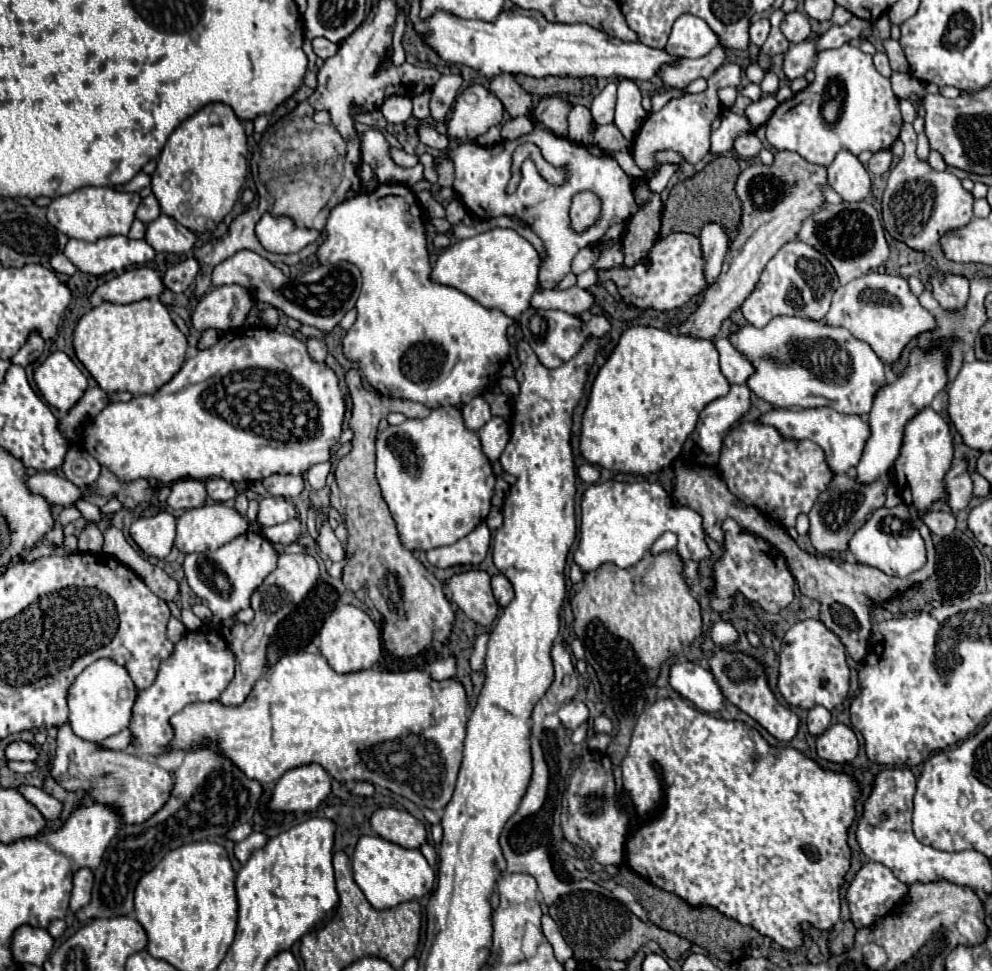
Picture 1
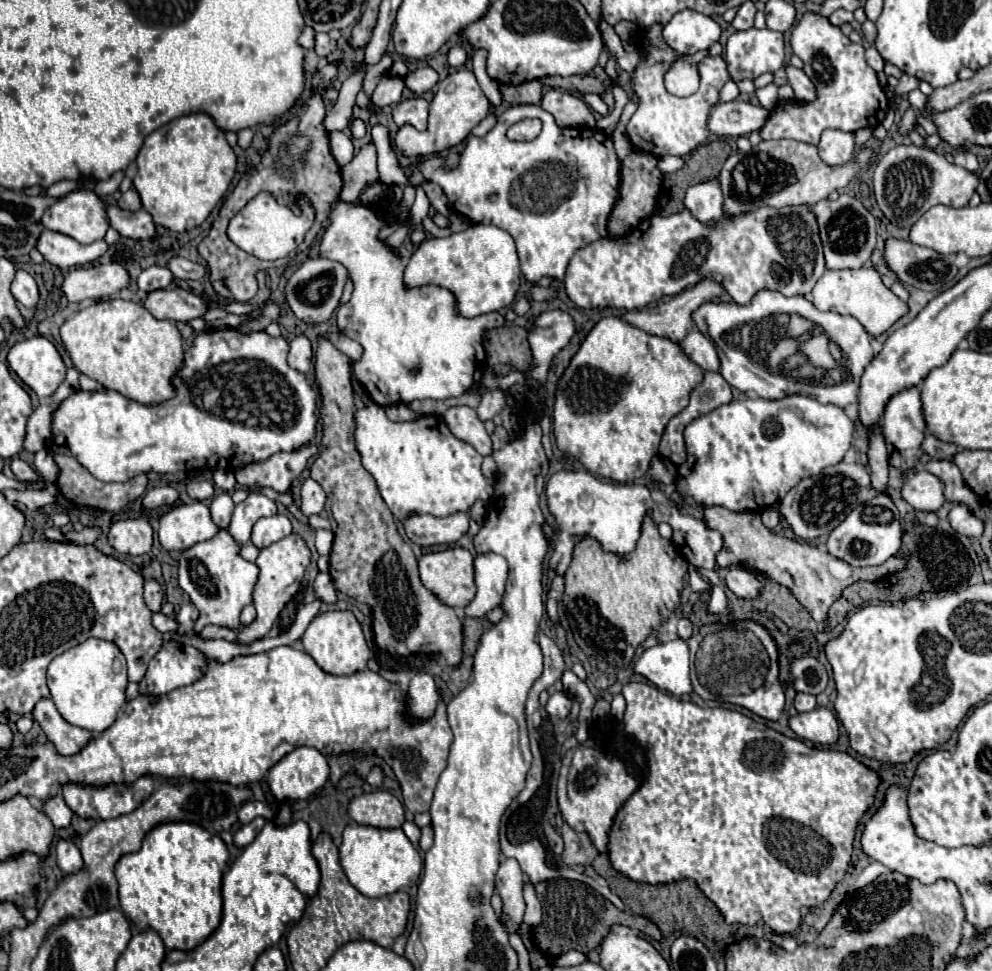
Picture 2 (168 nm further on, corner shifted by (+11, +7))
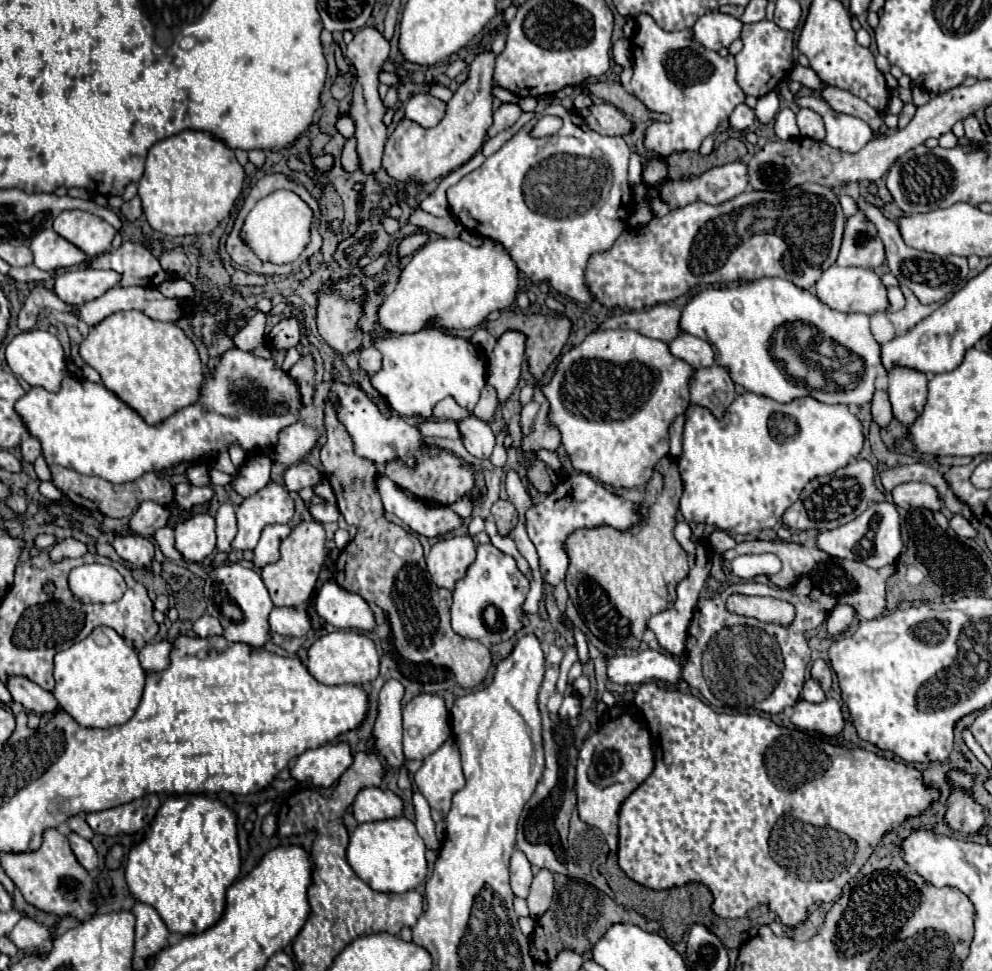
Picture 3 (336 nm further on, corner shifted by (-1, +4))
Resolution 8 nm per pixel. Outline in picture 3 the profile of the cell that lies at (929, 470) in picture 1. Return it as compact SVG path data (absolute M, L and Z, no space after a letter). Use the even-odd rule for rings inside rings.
M894 368L888 374L888 396L892 402L894 418L908 432L924 410L928 396L928 376L910 368Z

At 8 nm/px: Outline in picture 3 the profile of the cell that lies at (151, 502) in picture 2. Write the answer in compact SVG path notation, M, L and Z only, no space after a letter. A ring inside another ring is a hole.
M142 502L130 520L130 530L140 536L152 536L158 528L166 526L172 506L178 504L172 502L170 506L162 506L158 502Z

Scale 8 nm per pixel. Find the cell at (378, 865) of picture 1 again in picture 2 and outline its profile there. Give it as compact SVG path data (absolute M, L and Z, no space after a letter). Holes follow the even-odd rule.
M348 825L340 843L340 865L350 883L366 897L384 897L398 889L412 887L422 871L418 849L410 843L400 827L378 829L370 825Z

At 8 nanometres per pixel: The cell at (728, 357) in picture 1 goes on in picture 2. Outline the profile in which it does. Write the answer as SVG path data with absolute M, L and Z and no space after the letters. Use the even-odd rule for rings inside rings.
M692 329L688 333L688 337L684 337L684 341L680 341L678 345L680 345L682 353L686 357L690 357L702 371L718 371L720 369L716 347L698 329Z

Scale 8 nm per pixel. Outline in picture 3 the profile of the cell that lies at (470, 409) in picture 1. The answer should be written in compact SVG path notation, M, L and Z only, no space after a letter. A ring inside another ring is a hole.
M470 414L462 420L458 420L456 424L458 424L458 432L462 434L462 442L464 442L466 450L474 458L484 460L484 458L492 456L492 450L496 446L496 434L488 426L488 422Z

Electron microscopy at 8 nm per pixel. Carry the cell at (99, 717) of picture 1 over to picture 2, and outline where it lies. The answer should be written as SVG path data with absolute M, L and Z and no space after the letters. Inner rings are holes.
M90 637L88 641L64 651L48 667L48 689L60 715L86 731L100 733L108 729L126 703L126 659L112 641Z

